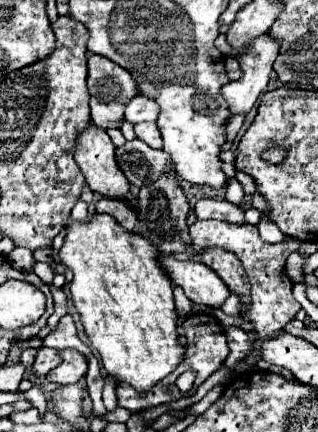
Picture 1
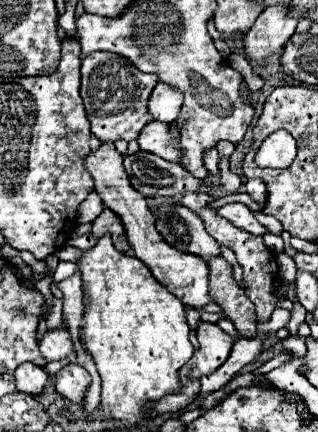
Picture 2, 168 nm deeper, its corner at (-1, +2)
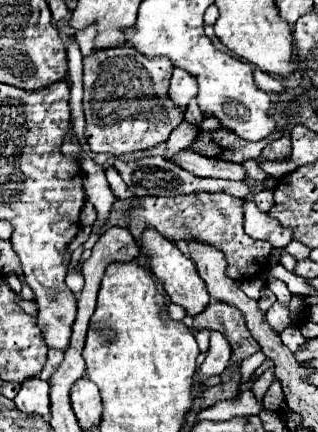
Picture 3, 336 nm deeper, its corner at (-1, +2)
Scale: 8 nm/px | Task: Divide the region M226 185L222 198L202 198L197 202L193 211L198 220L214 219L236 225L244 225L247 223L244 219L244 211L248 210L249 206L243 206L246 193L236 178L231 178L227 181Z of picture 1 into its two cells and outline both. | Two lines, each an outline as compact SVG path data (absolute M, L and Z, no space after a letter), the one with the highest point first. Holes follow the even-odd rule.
M231 178L227 181L227 186L223 192L223 198L231 204L235 204L238 207L243 207L244 210L248 210L249 206L243 206L246 193L244 192L241 184L236 180L236 178Z
M202 198L193 209L198 220L220 220L236 225L246 224L244 208L222 198Z

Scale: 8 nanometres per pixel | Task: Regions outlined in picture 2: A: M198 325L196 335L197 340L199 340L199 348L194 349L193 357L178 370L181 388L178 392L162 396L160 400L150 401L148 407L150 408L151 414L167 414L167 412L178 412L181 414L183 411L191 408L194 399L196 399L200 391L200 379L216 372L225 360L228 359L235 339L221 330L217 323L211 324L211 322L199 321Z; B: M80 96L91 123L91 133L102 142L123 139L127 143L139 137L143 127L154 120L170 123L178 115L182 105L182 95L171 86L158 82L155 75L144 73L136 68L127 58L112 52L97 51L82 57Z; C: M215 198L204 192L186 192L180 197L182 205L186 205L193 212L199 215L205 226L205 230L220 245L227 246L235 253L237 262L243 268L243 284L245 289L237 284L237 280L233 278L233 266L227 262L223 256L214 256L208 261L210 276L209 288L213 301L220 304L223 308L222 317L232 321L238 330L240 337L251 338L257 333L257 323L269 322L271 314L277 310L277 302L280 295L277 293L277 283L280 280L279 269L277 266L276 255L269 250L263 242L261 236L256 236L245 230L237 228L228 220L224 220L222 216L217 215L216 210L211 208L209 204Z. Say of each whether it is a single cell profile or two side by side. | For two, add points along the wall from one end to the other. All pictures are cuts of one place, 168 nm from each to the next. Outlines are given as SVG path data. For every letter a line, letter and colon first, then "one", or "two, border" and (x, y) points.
A: one
B: two, border (158, 83), (150, 91), (146, 104), (148, 113), (154, 119)
C: two, border (244, 289), (244, 292), (254, 306), (255, 316), (258, 320)

